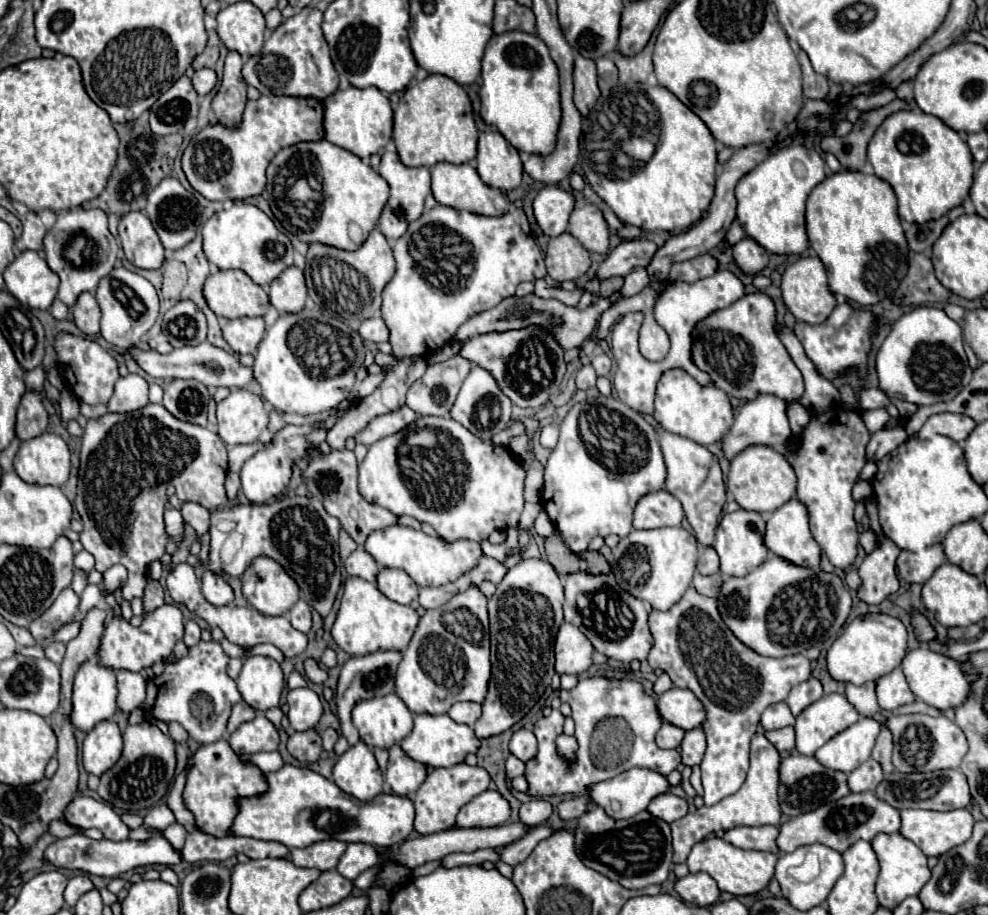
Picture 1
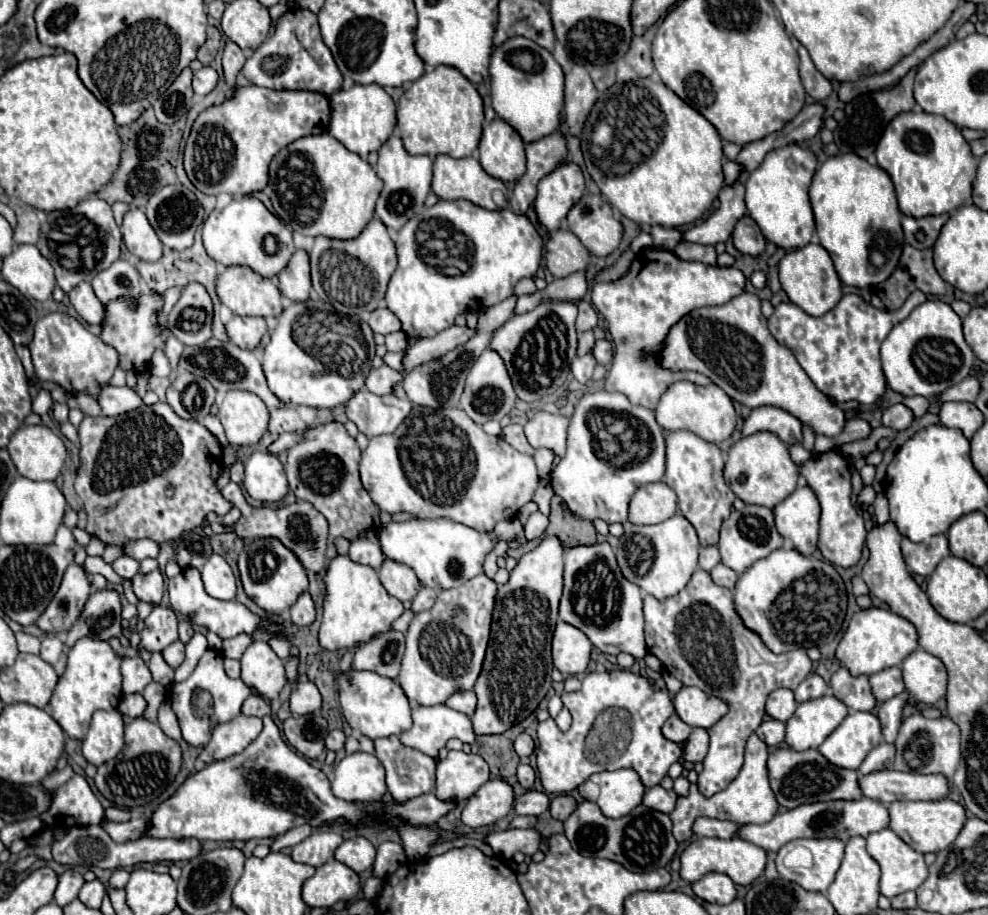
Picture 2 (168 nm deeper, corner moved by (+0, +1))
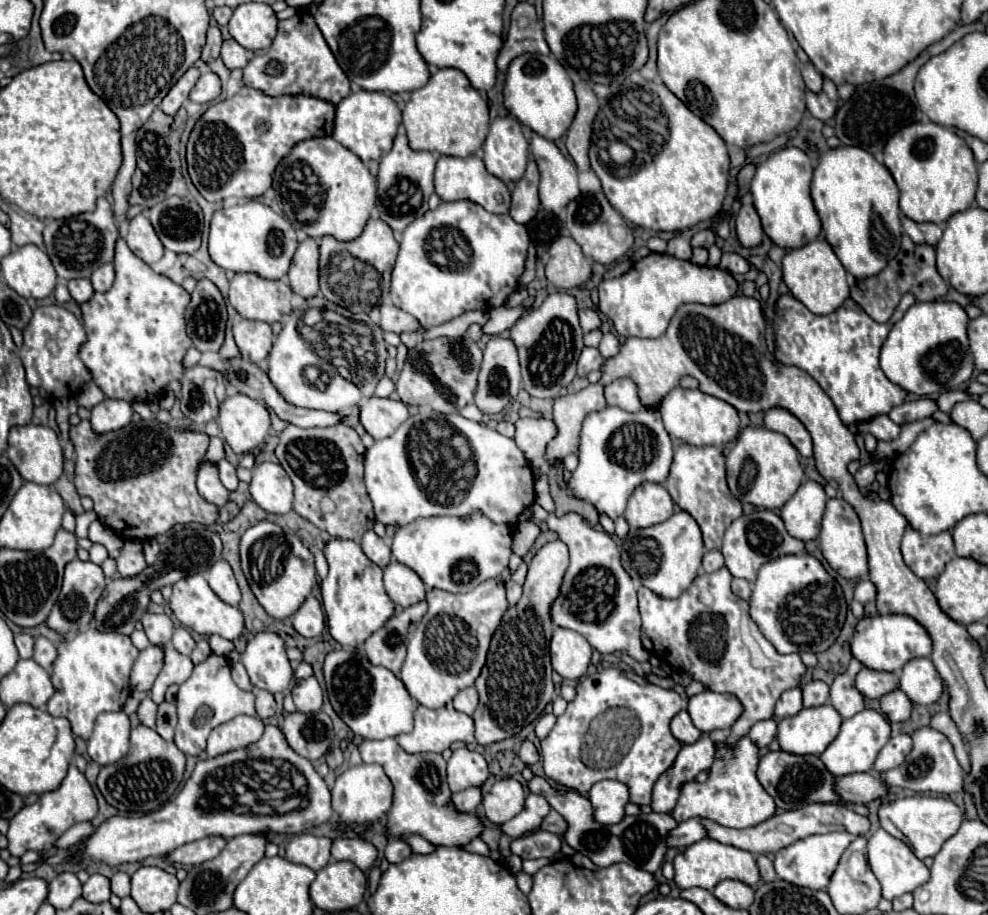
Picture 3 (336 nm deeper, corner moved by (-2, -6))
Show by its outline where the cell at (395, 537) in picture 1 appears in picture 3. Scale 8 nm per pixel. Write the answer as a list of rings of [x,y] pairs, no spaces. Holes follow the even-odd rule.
[[[475,513],[469,521],[461,521],[459,517],[417,519],[397,529],[391,553],[399,563],[413,569],[425,585],[449,593],[465,593],[483,583],[485,579],[499,577],[501,571],[507,567],[511,557],[511,527],[493,525],[487,517],[481,517],[481,513]],[[461,561],[469,561],[475,569],[469,581],[455,583],[453,569]]]

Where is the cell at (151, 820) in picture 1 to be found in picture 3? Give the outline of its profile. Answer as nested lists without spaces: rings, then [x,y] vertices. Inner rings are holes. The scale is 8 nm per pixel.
[[[71,765],[65,779],[55,791],[43,793],[35,805],[27,805],[25,809],[21,809],[21,813],[17,813],[17,817],[9,821],[9,833],[7,833],[9,847],[7,849],[13,857],[21,857],[29,849],[45,853],[49,851],[49,845],[53,845],[61,833],[65,833],[71,825],[79,821],[91,821],[95,813],[97,813],[95,793],[89,781],[85,779],[85,775],[79,773],[75,765]]]

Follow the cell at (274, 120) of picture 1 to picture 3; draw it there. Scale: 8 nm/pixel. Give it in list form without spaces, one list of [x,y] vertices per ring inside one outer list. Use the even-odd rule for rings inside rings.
[[[241,87],[237,95],[221,103],[211,105],[201,119],[195,123],[189,143],[187,143],[187,167],[189,177],[197,191],[207,201],[221,201],[227,197],[261,197],[271,187],[271,177],[277,163],[299,143],[313,137],[327,137],[333,133],[335,105],[317,97],[307,95],[285,95],[269,97],[253,87]]]

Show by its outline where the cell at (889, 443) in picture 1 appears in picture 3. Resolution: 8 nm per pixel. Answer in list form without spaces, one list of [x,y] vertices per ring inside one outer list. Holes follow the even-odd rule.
[[[917,399],[917,401],[909,401],[909,403],[899,405],[897,409],[893,409],[893,411],[889,413],[889,417],[891,417],[897,425],[905,425],[905,423],[911,423],[911,421],[917,421],[917,419],[925,419],[925,417],[933,415],[933,411],[937,411],[935,401]]]

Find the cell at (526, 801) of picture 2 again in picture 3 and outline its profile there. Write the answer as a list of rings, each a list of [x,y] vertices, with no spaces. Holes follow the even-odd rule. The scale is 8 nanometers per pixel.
[[[529,793],[527,799],[525,799],[525,807],[519,815],[515,815],[513,819],[509,819],[507,823],[501,825],[503,833],[509,835],[509,837],[521,837],[525,833],[531,833],[531,831],[537,831],[539,825],[541,825],[541,819],[551,811],[551,805],[547,803],[545,797],[541,795],[535,795],[535,793]]]

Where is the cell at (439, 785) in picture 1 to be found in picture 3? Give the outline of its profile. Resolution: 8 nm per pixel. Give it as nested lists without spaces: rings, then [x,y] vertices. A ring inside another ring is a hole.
[[[465,747],[455,749],[451,759],[447,761],[447,783],[451,793],[469,789],[469,787],[483,787],[489,779],[489,767],[485,757],[477,751],[469,751]]]

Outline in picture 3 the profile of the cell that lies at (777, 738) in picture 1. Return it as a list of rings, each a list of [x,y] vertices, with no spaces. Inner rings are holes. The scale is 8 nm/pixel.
[[[767,719],[767,721],[757,721],[751,731],[749,731],[749,737],[755,745],[759,747],[769,747],[771,741],[775,739],[777,735],[777,721],[775,719]]]

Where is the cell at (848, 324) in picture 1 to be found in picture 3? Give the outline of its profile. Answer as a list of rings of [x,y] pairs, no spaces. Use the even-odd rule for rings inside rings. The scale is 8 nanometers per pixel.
[[[907,293],[893,317],[887,323],[877,323],[853,299],[847,299],[829,315],[813,315],[793,295],[783,295],[775,305],[773,319],[775,357],[785,365],[795,365],[807,371],[831,397],[845,425],[889,413],[893,407],[905,401],[907,393],[883,375],[879,367],[879,351],[895,321],[901,319],[913,303],[915,297]]]

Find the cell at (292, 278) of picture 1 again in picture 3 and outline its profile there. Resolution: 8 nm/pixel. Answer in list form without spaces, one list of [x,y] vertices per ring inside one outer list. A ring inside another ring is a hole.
[[[305,239],[289,269],[289,287],[295,295],[311,299],[319,293],[319,247],[315,239]]]

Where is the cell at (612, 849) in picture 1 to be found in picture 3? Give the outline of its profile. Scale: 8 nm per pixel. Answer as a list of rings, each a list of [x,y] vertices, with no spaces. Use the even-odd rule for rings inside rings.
[[[533,777],[527,781],[527,789],[531,793],[543,795],[549,805],[563,815],[567,821],[567,831],[563,835],[565,843],[573,847],[577,853],[589,857],[597,867],[609,867],[613,863],[627,863],[637,869],[655,873],[665,859],[667,853],[667,837],[677,827],[677,821],[667,813],[649,813],[649,815],[637,815],[637,817],[625,817],[621,823],[615,825],[601,825],[593,819],[593,807],[587,797],[581,797],[577,791],[563,791],[563,789],[551,789],[547,779]]]

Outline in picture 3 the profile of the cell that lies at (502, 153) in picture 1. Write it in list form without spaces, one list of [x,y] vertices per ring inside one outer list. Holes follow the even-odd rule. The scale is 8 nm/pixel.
[[[497,117],[491,121],[491,129],[489,135],[483,143],[483,161],[485,167],[491,175],[495,175],[497,179],[501,179],[503,183],[507,181],[519,181],[525,173],[525,165],[527,165],[527,157],[529,157],[529,149],[527,149],[527,139],[523,135],[523,127],[515,117]]]

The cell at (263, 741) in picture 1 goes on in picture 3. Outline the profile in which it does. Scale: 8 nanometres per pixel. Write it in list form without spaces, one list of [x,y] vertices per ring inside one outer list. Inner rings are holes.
[[[237,715],[233,721],[227,721],[225,725],[219,725],[211,731],[205,750],[207,757],[213,759],[217,755],[249,747],[251,743],[259,741],[263,727],[265,725],[259,717]]]

